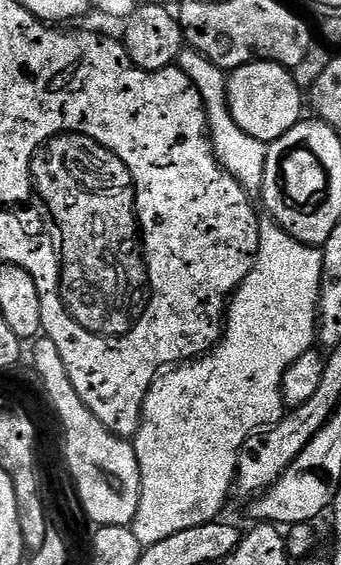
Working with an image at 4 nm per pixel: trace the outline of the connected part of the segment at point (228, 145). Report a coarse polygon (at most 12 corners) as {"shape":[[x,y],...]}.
{"shape":[[198,50],[176,65],[203,100],[217,162],[244,190],[260,191],[266,143],[231,116],[226,71]]}

